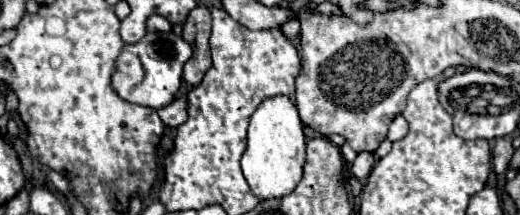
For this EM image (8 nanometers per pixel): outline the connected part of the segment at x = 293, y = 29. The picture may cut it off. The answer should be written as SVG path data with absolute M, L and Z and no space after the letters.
M293 18L286 22L280 29L288 41L296 41L300 32L300 22L297 18Z

